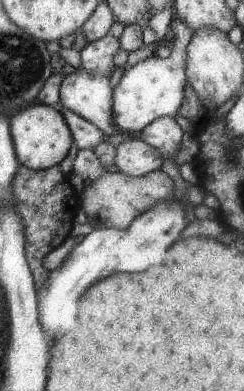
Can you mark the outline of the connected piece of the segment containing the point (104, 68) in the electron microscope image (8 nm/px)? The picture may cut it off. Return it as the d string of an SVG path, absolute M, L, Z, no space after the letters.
M109 32L94 42L86 43L79 50L80 65L75 68L74 72L62 77L59 88L59 102L57 106L68 109L74 114L81 116L84 120L91 122L107 137L115 133L126 133L112 122L110 70L115 66L112 58L114 58L118 48L118 39L114 38Z

